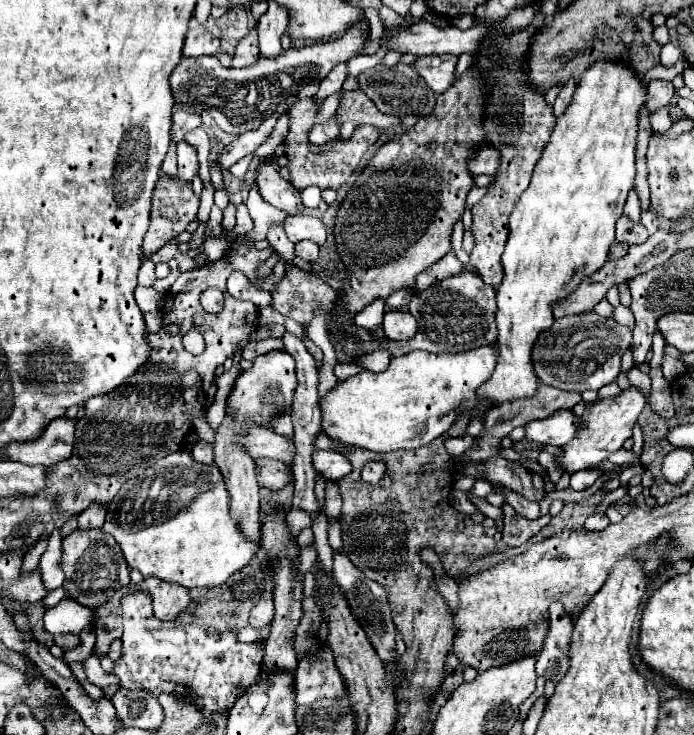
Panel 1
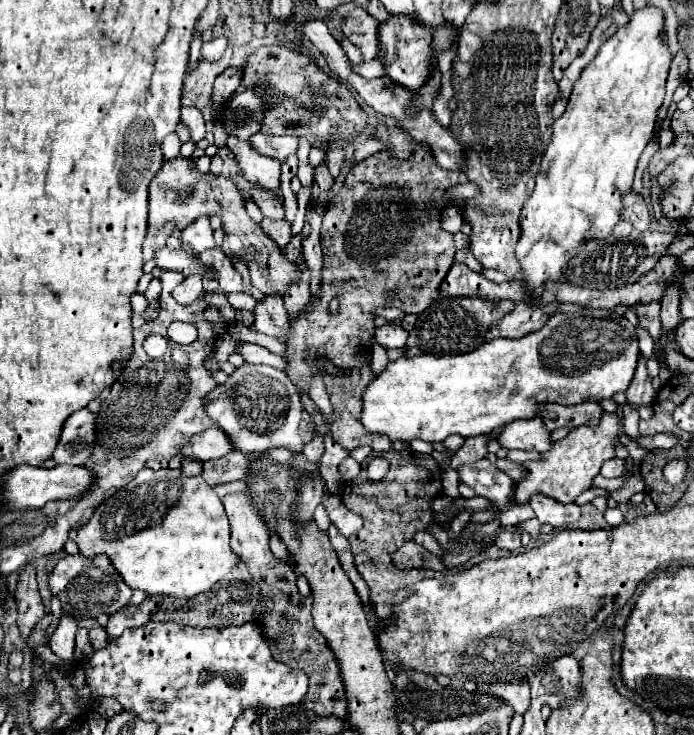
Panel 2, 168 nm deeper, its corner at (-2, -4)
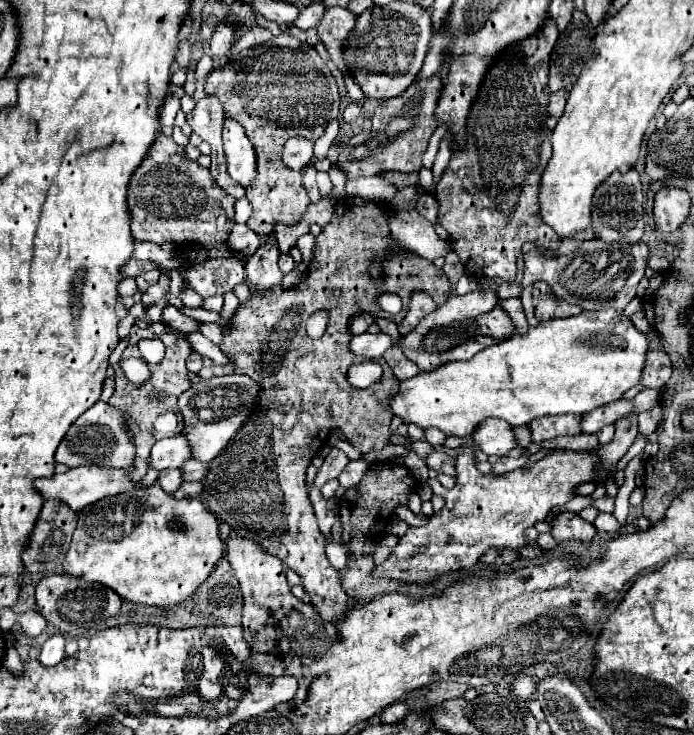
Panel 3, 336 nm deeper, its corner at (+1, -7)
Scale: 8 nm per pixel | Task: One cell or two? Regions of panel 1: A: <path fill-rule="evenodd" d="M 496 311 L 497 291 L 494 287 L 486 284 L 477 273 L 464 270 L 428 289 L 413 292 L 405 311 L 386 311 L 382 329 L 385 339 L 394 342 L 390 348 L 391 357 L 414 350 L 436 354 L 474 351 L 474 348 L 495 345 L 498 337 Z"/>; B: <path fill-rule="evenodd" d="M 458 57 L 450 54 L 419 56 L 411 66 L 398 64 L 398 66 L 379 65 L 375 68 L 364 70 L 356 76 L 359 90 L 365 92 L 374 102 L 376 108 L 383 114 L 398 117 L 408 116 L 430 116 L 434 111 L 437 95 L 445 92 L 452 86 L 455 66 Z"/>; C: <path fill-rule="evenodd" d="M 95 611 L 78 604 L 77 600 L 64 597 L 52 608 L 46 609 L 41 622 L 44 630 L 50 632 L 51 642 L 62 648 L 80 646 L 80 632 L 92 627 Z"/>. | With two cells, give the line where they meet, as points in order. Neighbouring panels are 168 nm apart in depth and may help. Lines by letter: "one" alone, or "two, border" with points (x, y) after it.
A: two, border (406, 310), (416, 321), (416, 331), (409, 339), (399, 340), (394, 343)
B: two, border (413, 64), (415, 71), (436, 95)
C: two, border (77, 635), (75, 633), (60, 633), (50, 636)

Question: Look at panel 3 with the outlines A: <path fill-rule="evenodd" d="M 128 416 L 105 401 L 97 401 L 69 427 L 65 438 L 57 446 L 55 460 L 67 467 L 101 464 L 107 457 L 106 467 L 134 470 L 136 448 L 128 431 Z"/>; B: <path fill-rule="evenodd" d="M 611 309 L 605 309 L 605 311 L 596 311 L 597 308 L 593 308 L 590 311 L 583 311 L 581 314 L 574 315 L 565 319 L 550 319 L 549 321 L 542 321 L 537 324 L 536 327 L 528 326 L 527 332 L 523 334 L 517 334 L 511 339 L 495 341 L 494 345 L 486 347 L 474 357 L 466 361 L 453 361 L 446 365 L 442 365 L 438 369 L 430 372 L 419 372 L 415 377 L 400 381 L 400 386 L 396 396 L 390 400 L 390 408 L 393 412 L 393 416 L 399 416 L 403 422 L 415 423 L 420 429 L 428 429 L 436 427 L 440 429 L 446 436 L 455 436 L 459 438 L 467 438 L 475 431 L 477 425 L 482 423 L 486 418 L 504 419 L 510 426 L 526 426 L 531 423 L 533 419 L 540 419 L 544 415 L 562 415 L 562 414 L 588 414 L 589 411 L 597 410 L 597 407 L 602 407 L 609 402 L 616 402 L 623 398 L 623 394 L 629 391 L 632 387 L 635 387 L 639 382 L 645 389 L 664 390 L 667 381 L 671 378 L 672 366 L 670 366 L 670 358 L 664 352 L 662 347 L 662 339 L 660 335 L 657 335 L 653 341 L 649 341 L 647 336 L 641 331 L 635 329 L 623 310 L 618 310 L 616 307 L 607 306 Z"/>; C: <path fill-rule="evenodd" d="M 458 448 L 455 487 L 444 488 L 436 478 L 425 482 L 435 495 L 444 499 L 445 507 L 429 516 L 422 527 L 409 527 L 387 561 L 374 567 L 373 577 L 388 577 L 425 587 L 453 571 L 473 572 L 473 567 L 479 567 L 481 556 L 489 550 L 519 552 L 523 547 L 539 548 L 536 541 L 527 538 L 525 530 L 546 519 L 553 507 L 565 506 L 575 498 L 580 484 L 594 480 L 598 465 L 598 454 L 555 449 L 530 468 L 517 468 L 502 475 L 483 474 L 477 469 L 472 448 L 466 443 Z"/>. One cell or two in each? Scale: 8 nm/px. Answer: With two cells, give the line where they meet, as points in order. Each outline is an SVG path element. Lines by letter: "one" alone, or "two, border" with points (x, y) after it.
A: one
B: two, border (650, 342), (645, 362), (640, 381)
C: one

